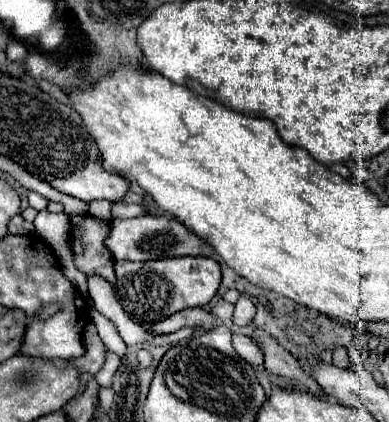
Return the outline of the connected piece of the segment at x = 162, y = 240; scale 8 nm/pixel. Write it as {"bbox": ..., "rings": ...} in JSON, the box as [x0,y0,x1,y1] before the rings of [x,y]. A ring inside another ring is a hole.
{"bbox":[106,215,208,261],"rings":[[[142,215],[132,219],[114,219],[110,235],[106,239],[106,247],[112,251],[116,261],[152,261],[152,259],[166,259],[166,257],[180,257],[180,255],[202,255],[204,245],[208,241],[198,237],[178,219],[156,217],[156,215]]]}

